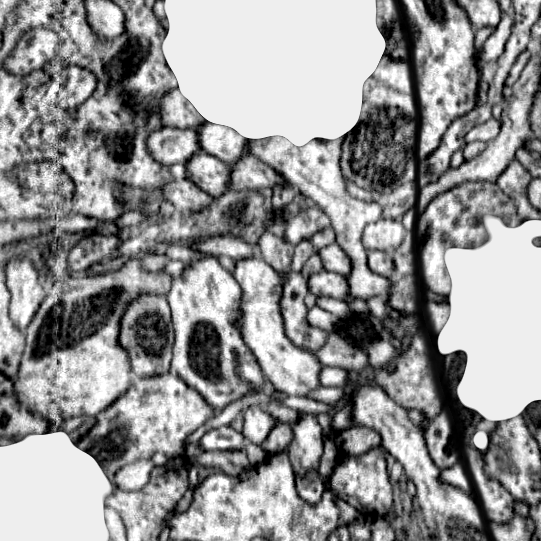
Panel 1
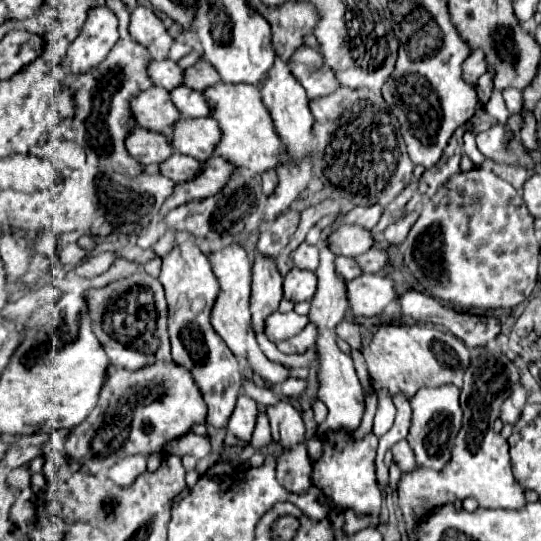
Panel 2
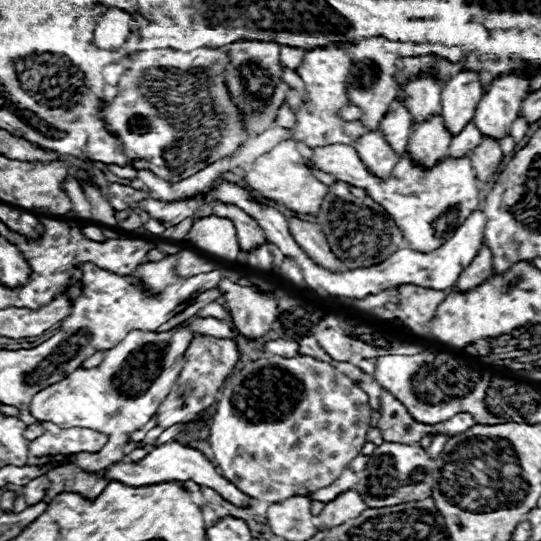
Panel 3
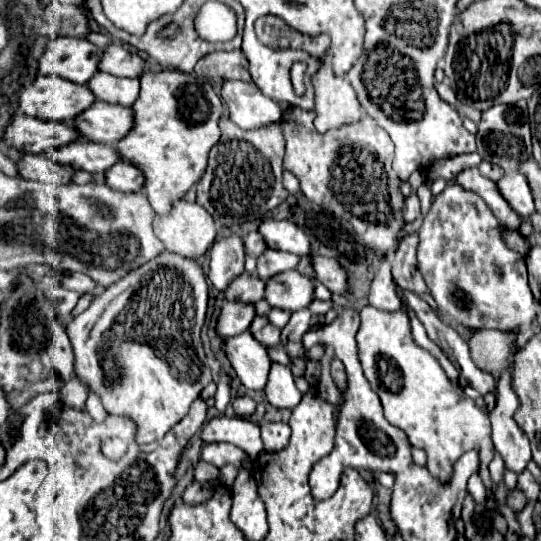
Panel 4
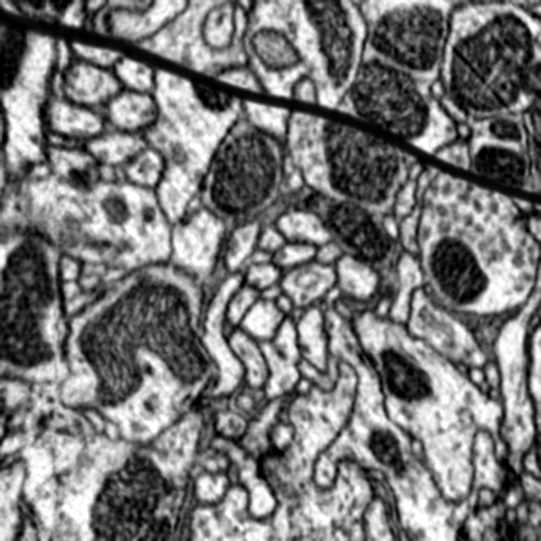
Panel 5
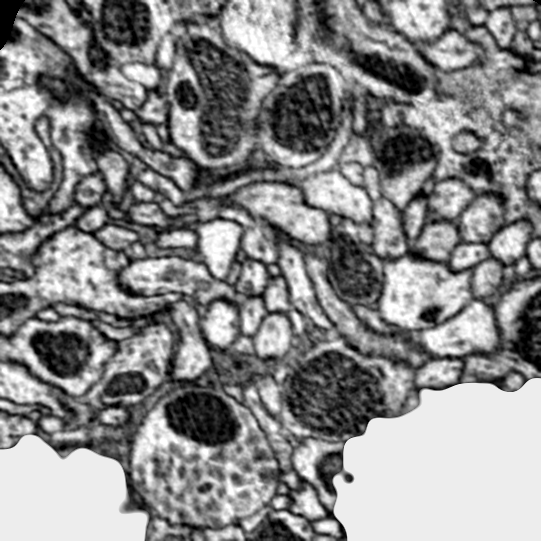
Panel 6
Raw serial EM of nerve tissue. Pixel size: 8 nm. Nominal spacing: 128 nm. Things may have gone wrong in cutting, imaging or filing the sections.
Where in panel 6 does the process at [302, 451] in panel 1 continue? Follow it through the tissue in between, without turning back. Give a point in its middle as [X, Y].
[148, 214]

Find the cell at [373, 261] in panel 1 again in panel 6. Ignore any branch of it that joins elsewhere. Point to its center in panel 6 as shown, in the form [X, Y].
[252, 312]

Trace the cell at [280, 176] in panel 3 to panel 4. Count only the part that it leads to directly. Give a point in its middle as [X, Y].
[189, 231]

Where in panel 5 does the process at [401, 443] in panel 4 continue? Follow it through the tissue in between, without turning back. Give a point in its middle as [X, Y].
[434, 528]

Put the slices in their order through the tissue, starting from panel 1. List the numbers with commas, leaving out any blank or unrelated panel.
1, 2, 6, 3, 5, 4

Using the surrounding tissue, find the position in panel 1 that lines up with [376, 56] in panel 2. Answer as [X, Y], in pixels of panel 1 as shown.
[391, 53]

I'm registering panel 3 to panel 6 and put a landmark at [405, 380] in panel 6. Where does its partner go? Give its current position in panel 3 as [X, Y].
[440, 314]

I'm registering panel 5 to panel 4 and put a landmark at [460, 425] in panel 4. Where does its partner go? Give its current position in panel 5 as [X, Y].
[462, 418]

